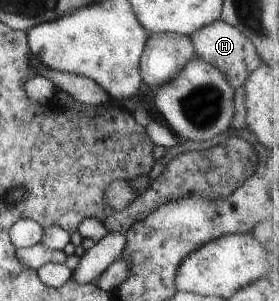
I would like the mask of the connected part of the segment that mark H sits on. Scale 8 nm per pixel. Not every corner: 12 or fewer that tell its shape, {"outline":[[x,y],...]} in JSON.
{"outline":[[222,19],[190,36],[195,58],[243,89],[262,66],[256,47]]}

